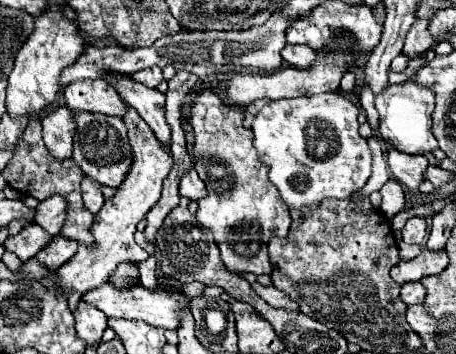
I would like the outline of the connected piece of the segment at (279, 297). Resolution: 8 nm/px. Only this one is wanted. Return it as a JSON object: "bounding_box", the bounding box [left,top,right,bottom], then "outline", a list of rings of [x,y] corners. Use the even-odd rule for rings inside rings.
{"bounding_box":[251,284,295,310],"outline":[[[251,284],[251,288],[257,292],[257,296],[261,296],[267,304],[275,306],[275,308],[291,308],[295,310],[295,304],[289,300],[289,296],[285,296],[285,292],[273,288],[273,286],[261,286],[261,284]]]}

